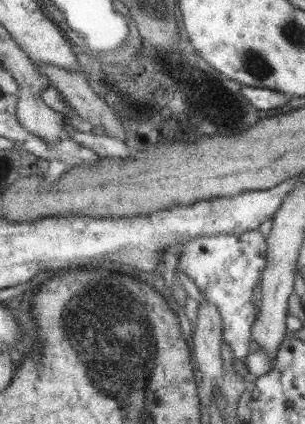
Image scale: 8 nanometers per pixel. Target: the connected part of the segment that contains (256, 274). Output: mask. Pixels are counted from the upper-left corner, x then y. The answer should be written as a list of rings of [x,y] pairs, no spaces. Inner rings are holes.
[[[256,230],[232,235],[196,236],[172,249],[180,269],[192,280],[197,289],[218,309],[221,319],[221,338],[229,346],[236,363],[249,353],[251,327],[254,321],[252,289],[260,280],[266,265],[266,239]]]

